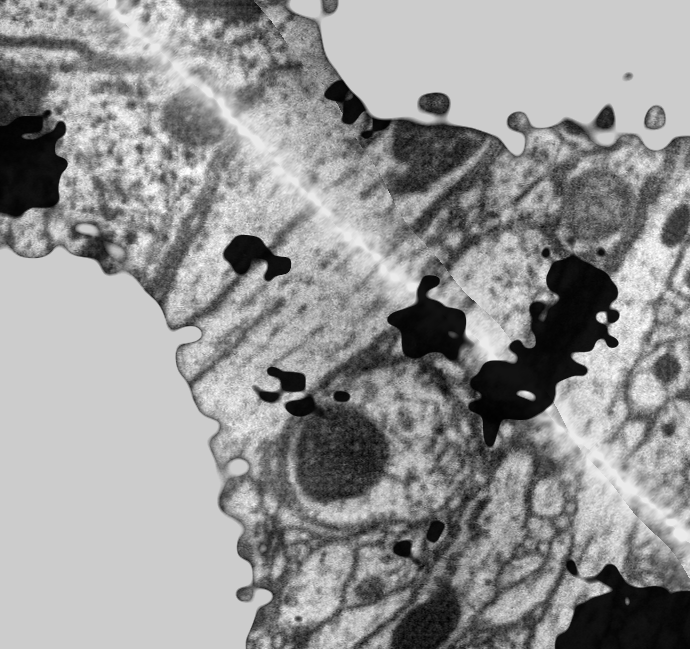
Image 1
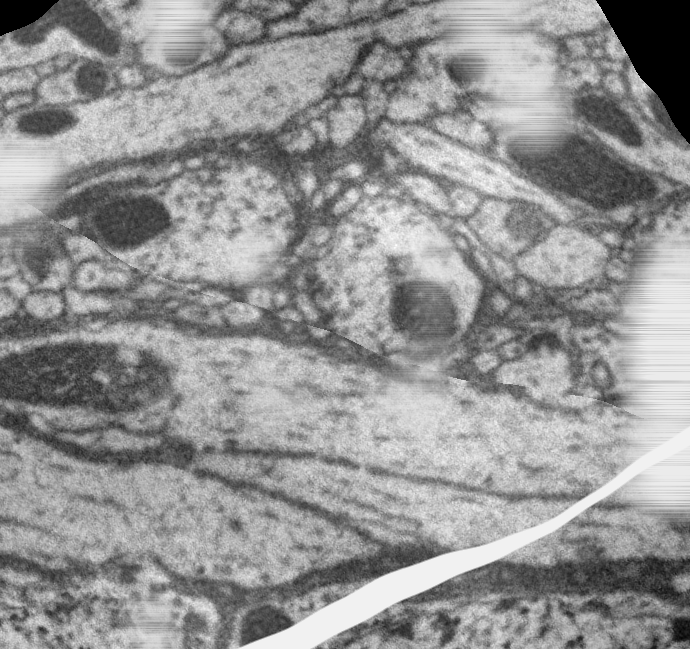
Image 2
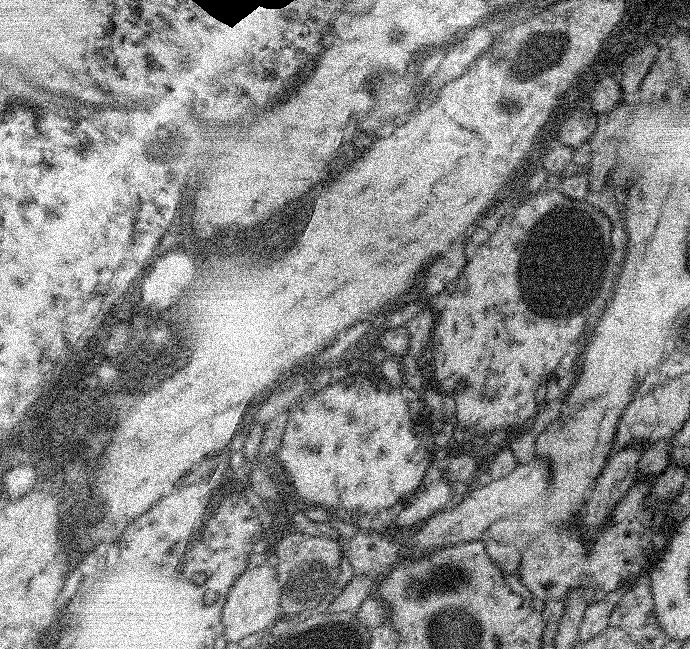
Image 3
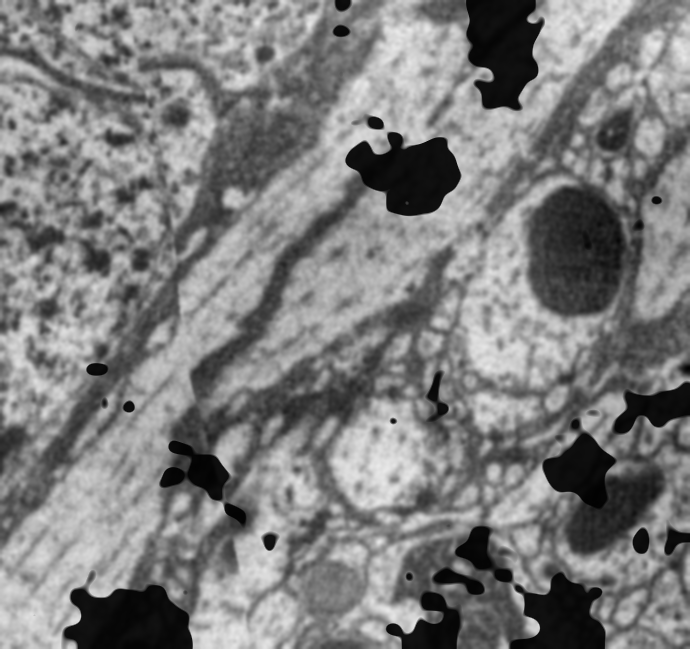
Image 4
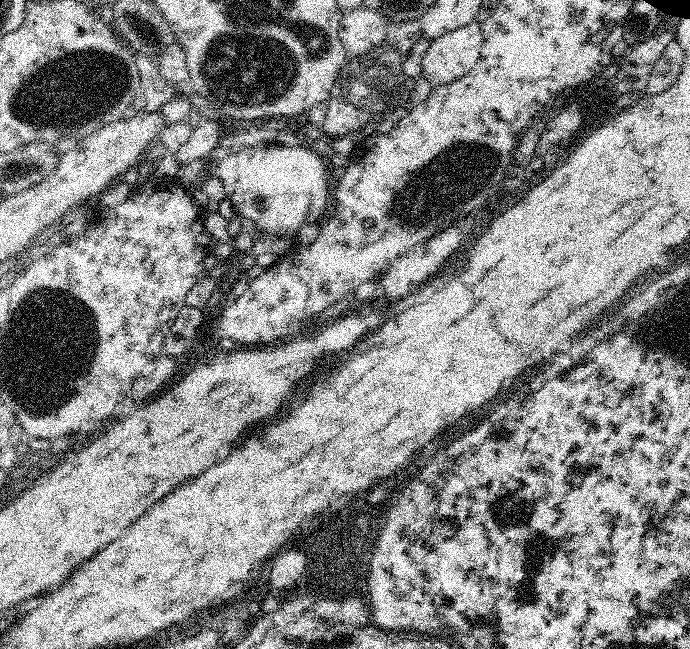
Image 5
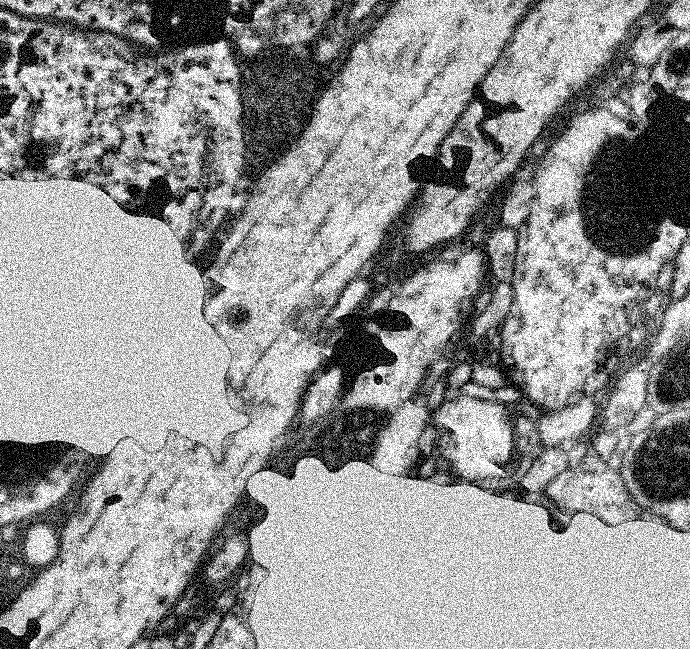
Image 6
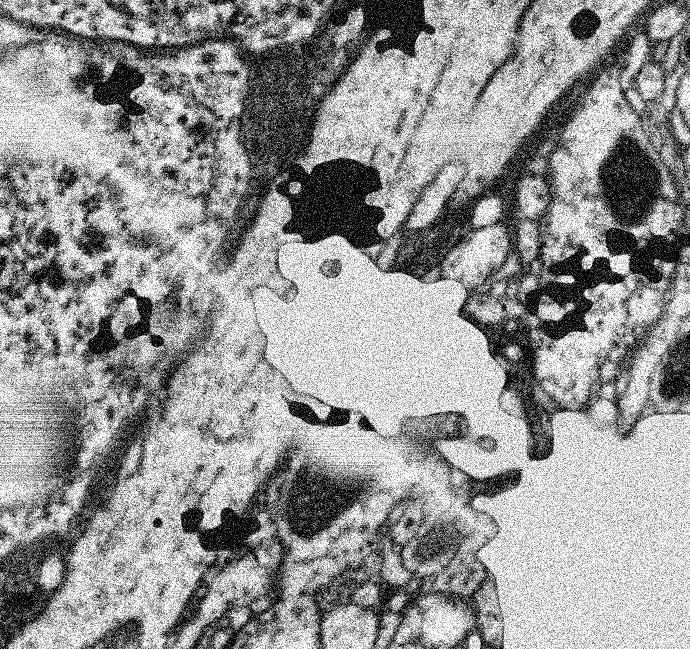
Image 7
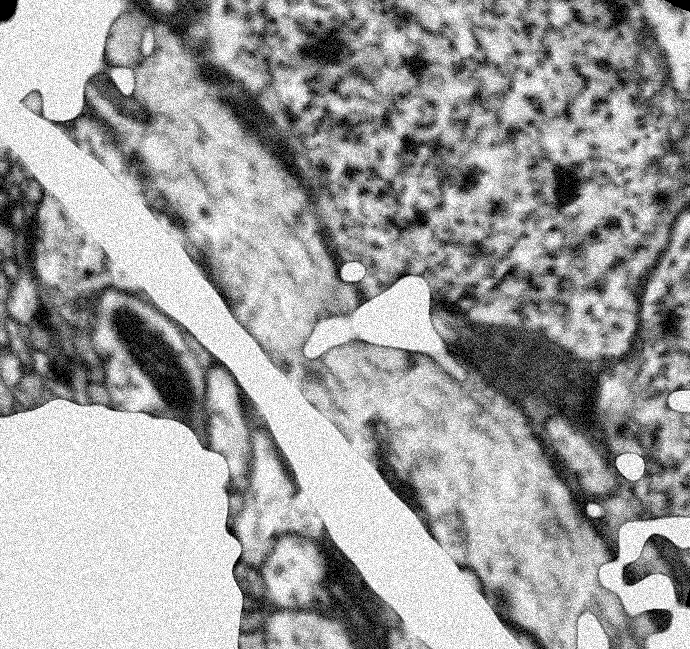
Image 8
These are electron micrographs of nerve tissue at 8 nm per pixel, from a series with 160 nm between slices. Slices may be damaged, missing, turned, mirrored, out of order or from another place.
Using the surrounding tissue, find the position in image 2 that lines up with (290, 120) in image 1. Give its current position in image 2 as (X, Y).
(219, 552)

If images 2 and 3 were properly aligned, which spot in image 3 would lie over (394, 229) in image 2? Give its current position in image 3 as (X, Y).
(373, 476)

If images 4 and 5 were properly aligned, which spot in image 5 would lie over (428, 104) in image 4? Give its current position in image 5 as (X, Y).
(164, 528)

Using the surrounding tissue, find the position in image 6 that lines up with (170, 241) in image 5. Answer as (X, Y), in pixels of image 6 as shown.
(526, 347)

